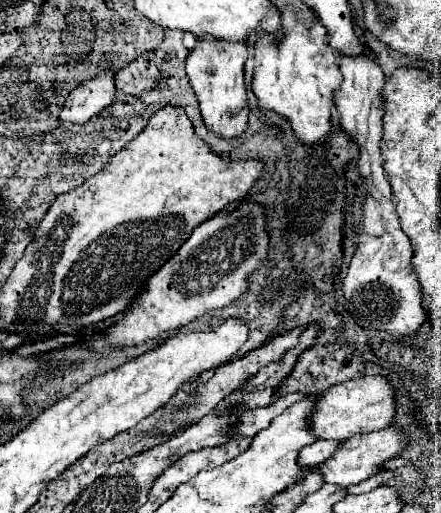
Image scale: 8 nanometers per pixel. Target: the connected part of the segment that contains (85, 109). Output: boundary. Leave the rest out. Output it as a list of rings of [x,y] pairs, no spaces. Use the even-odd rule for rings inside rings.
[[[111,69],[101,71],[95,79],[81,83],[67,97],[65,109],[59,115],[59,123],[87,123],[93,115],[101,113],[115,99],[115,73]]]

